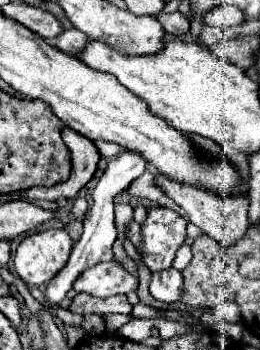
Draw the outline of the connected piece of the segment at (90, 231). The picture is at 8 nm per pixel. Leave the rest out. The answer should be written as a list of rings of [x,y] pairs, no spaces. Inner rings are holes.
[[[122,151],[116,159],[112,159],[112,161],[108,163],[104,175],[100,177],[100,181],[98,181],[98,185],[96,185],[96,189],[94,189],[94,193],[92,193],[94,205],[92,205],[86,221],[84,221],[84,233],[82,233],[80,241],[74,245],[74,249],[72,249],[72,253],[70,253],[70,259],[68,259],[68,263],[64,265],[64,269],[48,283],[48,289],[46,289],[44,295],[46,295],[46,299],[48,299],[50,303],[56,303],[56,301],[60,303],[60,301],[66,297],[66,293],[70,291],[72,283],[76,281],[76,277],[78,277],[84,269],[88,269],[88,267],[92,267],[92,265],[96,265],[96,263],[100,263],[100,261],[110,261],[110,259],[114,259],[114,253],[112,253],[112,245],[114,245],[114,241],[116,241],[114,197],[116,197],[118,193],[126,191],[126,189],[130,187],[130,183],[144,173],[144,165],[146,165],[146,159],[144,159],[140,153],[136,153],[136,151]]]

